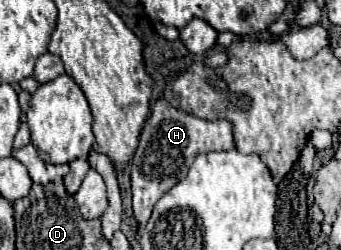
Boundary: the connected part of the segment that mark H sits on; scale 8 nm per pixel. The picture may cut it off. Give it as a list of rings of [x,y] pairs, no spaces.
[[[158,98],[152,114],[144,126],[140,146],[130,164],[130,180],[132,180],[132,206],[138,224],[146,224],[156,202],[176,184],[180,182],[194,158],[200,152],[212,150],[230,150],[234,148],[232,140],[232,124],[228,120],[202,120],[188,112],[182,112],[168,104],[164,98]]]

